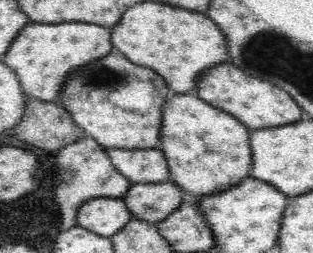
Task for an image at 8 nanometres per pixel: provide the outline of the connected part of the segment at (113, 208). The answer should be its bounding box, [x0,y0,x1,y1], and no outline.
[76,198,134,237]

